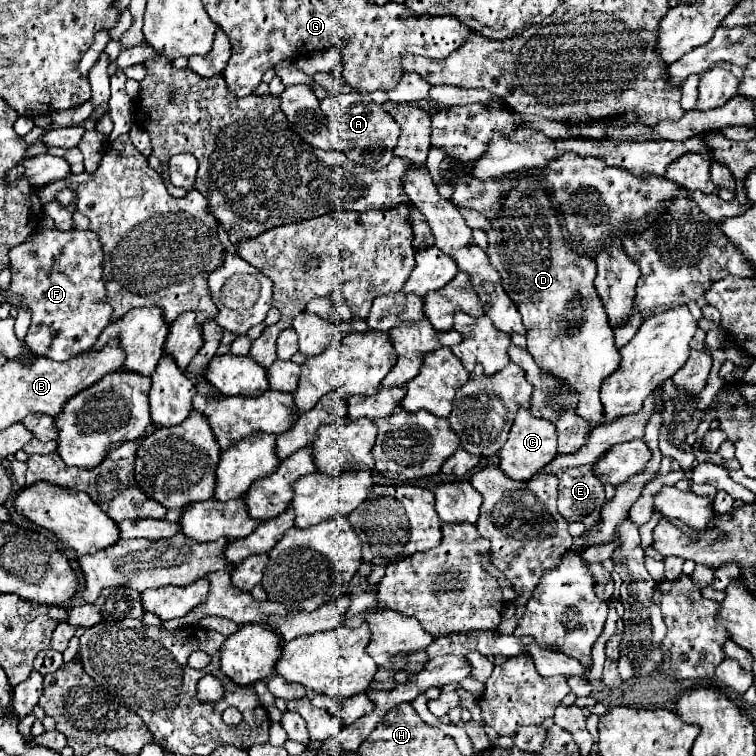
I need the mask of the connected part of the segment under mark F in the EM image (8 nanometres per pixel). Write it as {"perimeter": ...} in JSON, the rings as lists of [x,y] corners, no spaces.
{"perimeter":[[[39,228],[35,234],[15,246],[9,254],[11,266],[11,284],[5,290],[5,302],[15,308],[27,308],[31,314],[31,326],[27,330],[27,346],[35,352],[35,356],[47,356],[51,360],[67,360],[85,350],[89,350],[99,338],[101,330],[109,324],[111,306],[105,304],[105,286],[101,278],[103,266],[103,250],[95,232],[91,230],[69,230],[59,232],[55,228]]]}

